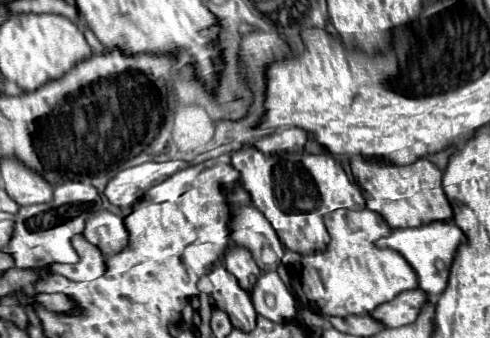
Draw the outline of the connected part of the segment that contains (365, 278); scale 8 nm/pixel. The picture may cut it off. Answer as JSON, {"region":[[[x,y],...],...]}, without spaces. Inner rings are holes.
{"region":[[[336,209],[324,217],[330,229],[330,243],[326,251],[302,257],[300,297],[306,299],[312,311],[324,317],[348,317],[372,313],[382,303],[392,301],[398,293],[418,287],[418,279],[408,261],[392,249],[378,249],[374,241],[390,233],[378,213],[370,209],[348,211]]]}

